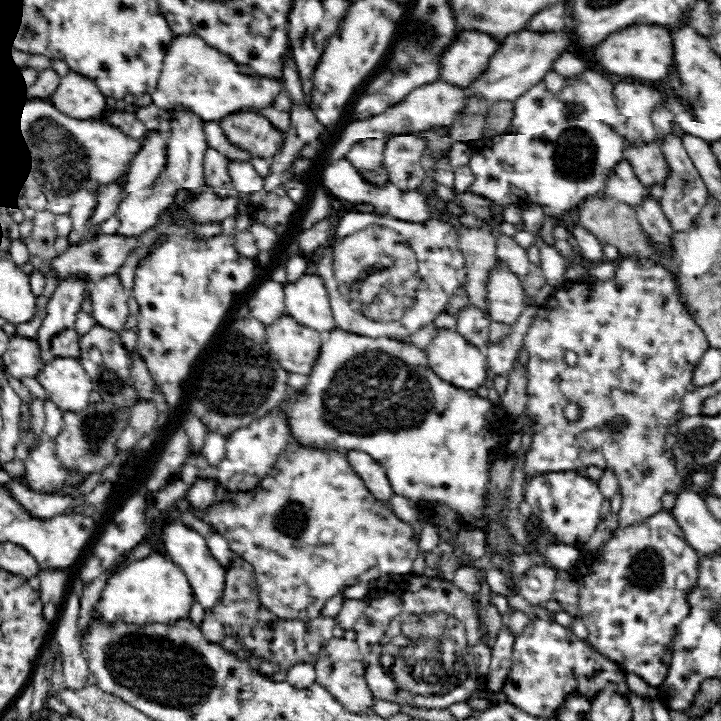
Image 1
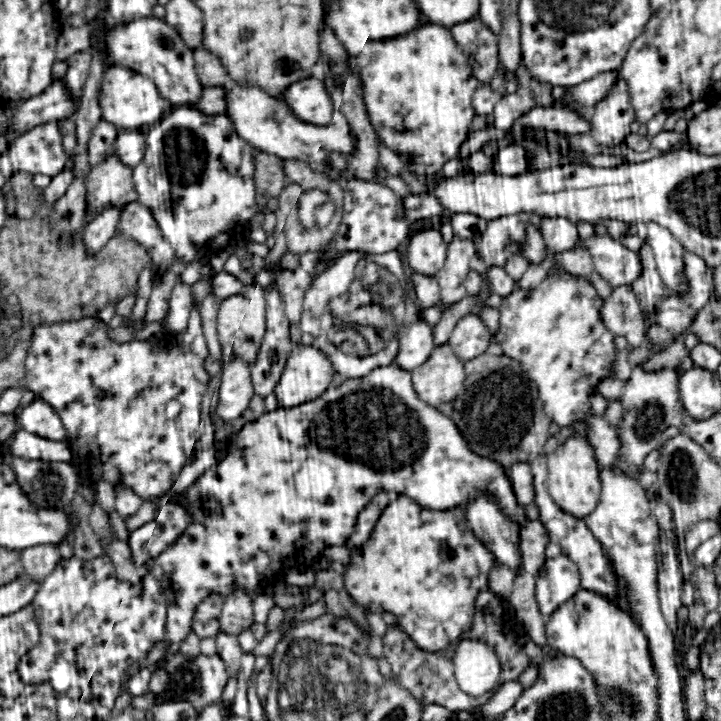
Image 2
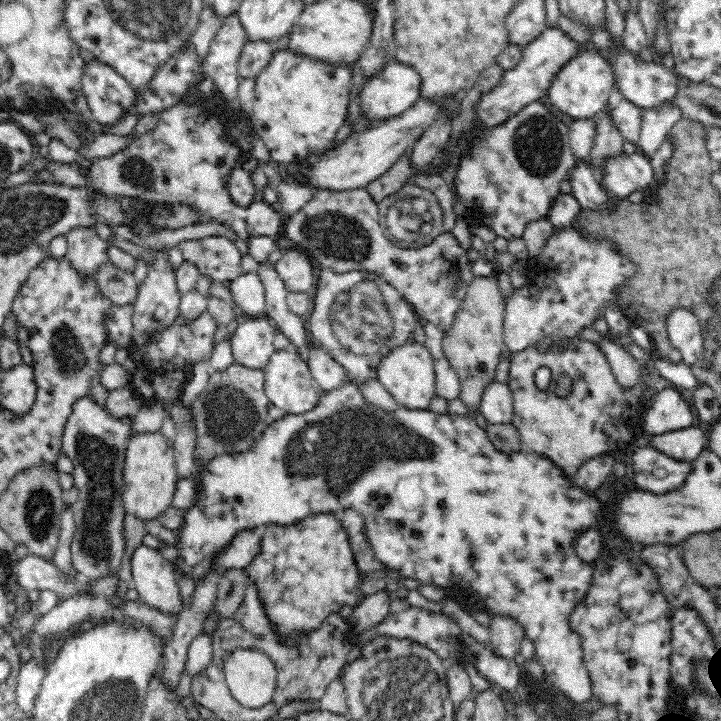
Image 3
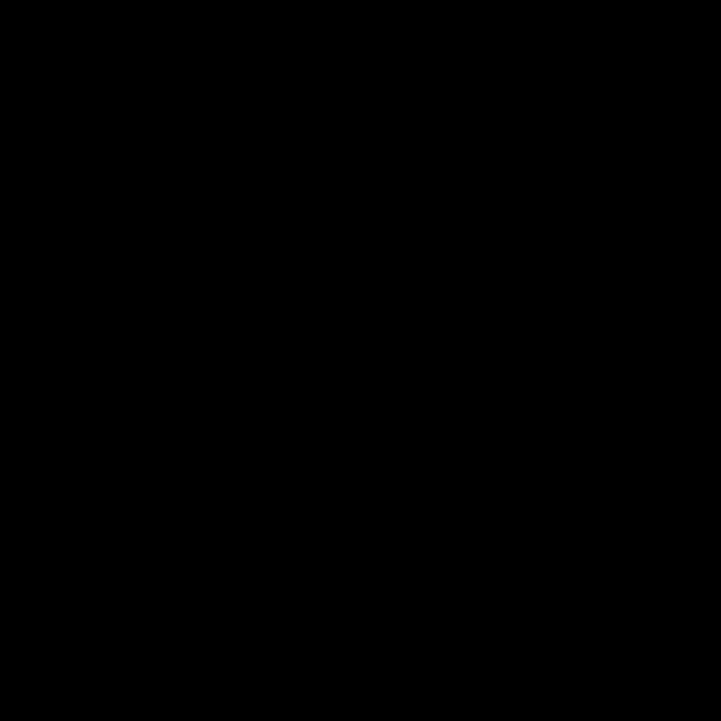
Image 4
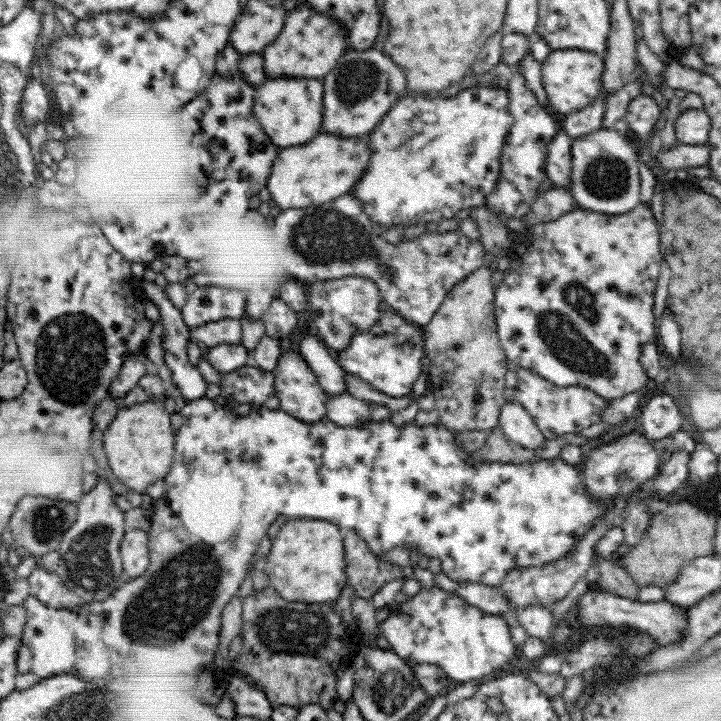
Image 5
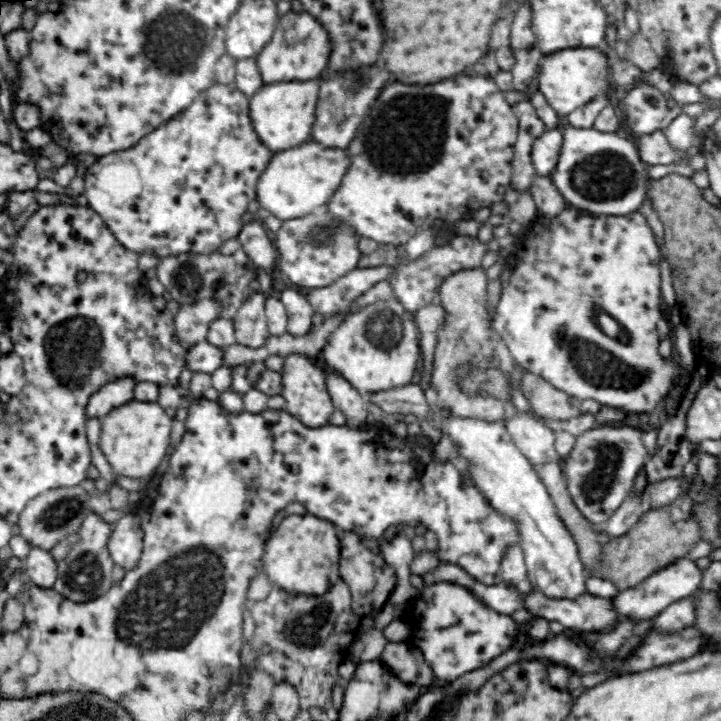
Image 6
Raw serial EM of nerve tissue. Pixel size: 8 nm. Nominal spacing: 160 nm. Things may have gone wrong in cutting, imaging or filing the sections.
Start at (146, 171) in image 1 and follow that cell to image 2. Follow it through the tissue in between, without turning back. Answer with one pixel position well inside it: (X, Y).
(667, 249)

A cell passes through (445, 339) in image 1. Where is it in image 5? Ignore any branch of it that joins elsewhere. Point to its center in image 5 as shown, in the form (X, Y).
(388, 357)

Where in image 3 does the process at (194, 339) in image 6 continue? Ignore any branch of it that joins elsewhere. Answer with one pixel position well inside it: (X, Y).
(247, 292)

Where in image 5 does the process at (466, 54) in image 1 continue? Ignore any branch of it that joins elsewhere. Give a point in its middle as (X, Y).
(362, 85)

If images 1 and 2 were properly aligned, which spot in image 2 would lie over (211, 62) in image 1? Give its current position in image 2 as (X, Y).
(581, 85)

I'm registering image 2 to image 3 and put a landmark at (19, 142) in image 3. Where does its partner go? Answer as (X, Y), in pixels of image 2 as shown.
(705, 133)

